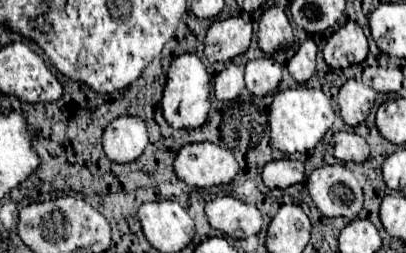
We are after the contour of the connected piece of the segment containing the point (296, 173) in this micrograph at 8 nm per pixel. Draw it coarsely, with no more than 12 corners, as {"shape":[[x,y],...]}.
{"shape":[[270,161],[262,169],[270,189],[304,181],[304,163]]}

